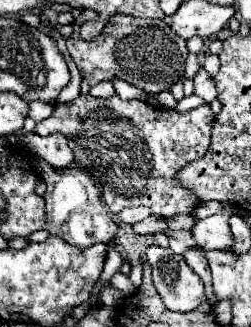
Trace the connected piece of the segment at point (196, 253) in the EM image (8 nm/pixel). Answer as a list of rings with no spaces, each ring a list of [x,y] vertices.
[[[191,247],[183,253],[183,257],[197,271],[197,275],[201,275],[205,289],[207,289],[207,297],[209,297],[211,305],[215,305],[215,295],[211,291],[211,273],[209,273],[209,267],[207,267],[207,261],[205,261],[205,251],[201,247]]]

